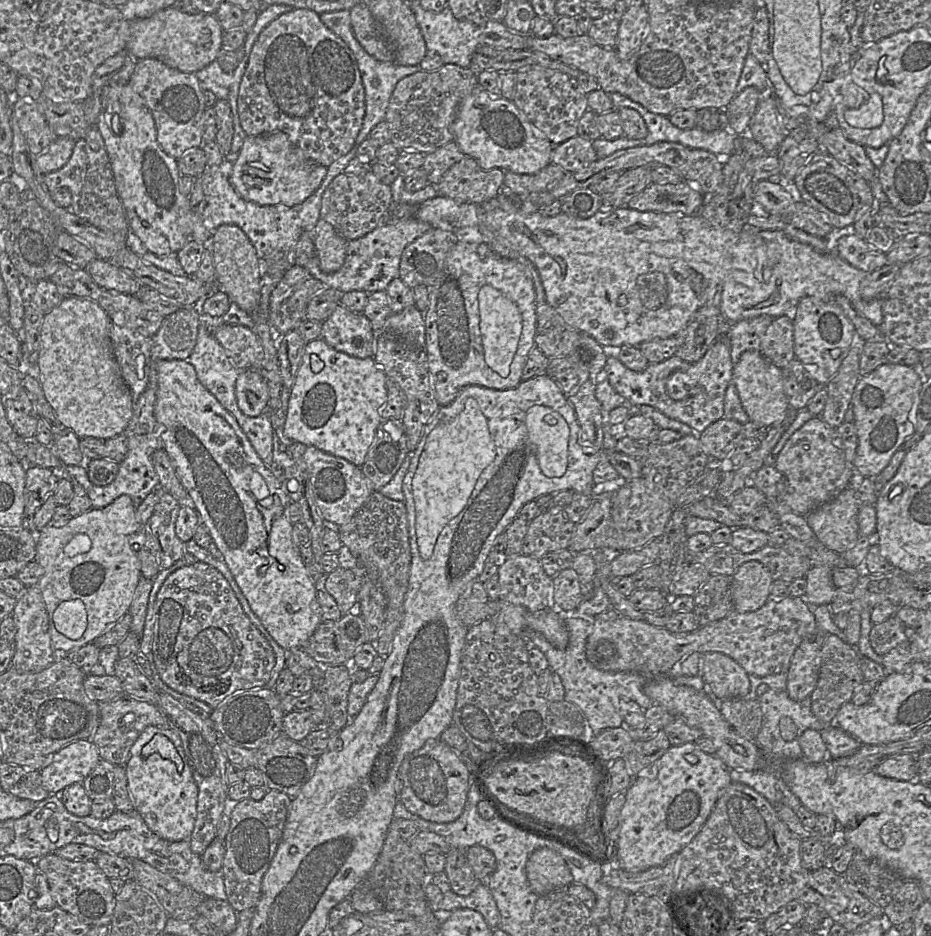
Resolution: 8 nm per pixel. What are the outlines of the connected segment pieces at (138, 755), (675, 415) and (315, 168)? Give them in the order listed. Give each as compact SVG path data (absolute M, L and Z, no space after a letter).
M146 727L131 747L124 766L134 808L148 828L168 841L190 839L197 816L199 790L180 736L173 729Z
M722 334L694 364L673 356L658 364L649 363L644 371L635 372L627 368L615 353L610 353L603 377L606 377L613 389L626 399L627 404L651 406L665 416L686 424L693 429L693 435L696 435L724 418L725 392L732 382L733 368L730 341L727 334Z
M282 131L247 136L240 151L233 156L230 182L245 200L260 205L295 206L305 201L321 185L327 167L308 158Z

